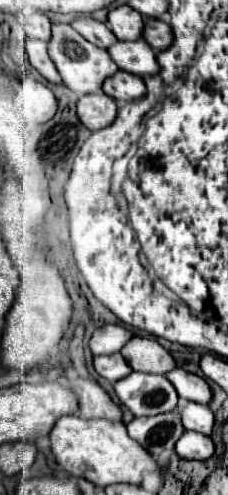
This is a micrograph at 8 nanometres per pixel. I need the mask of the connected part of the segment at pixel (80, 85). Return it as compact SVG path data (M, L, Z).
M66 23L52 25L52 39L50 39L50 43L48 43L48 53L50 53L52 61L56 63L56 69L60 71L64 83L66 83L68 89L72 89L76 95L100 93L104 79L108 79L108 77L112 77L116 71L120 71L118 65L112 61L112 57L108 55L106 49L92 45L92 43L86 41L80 33L76 33L76 31L72 29L72 25L66 25Z

